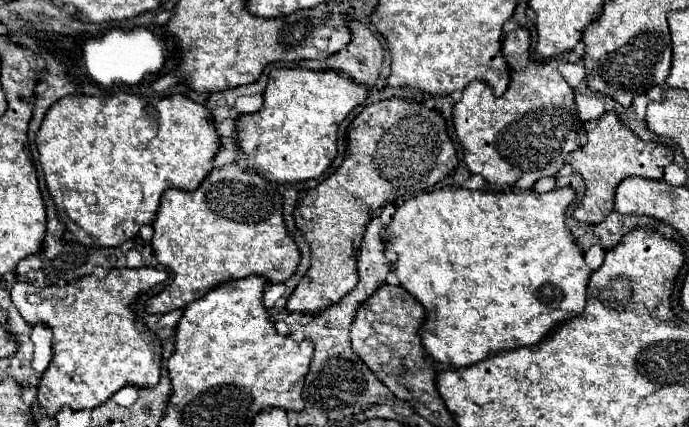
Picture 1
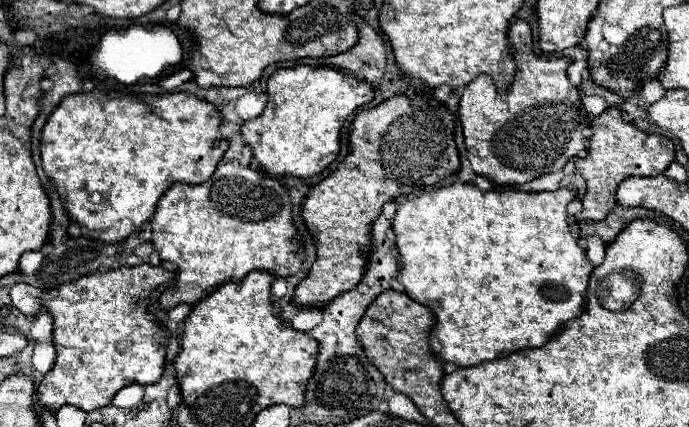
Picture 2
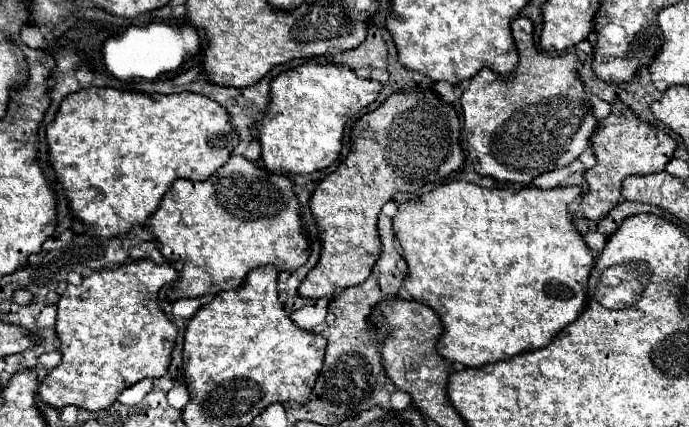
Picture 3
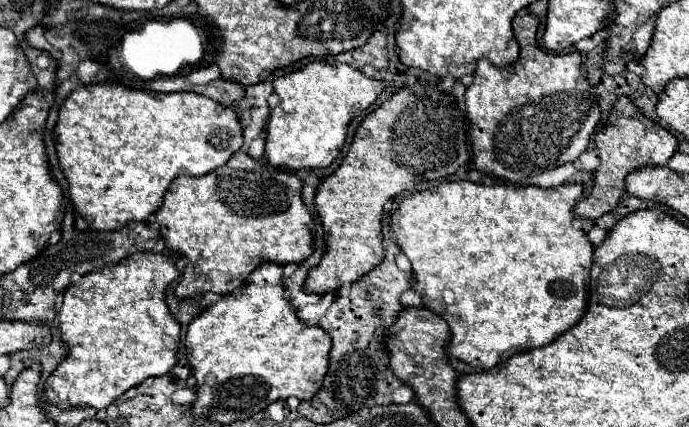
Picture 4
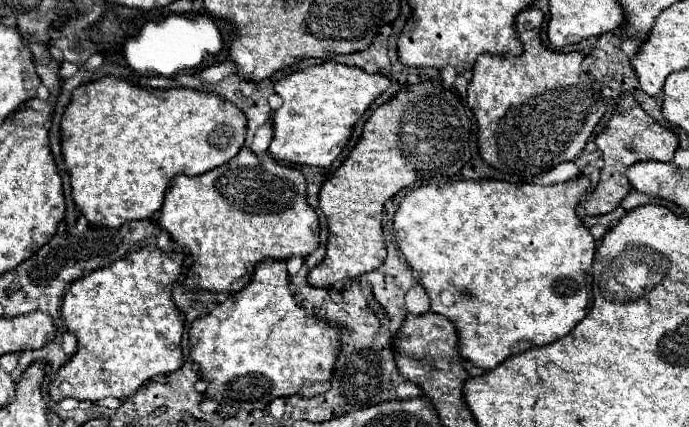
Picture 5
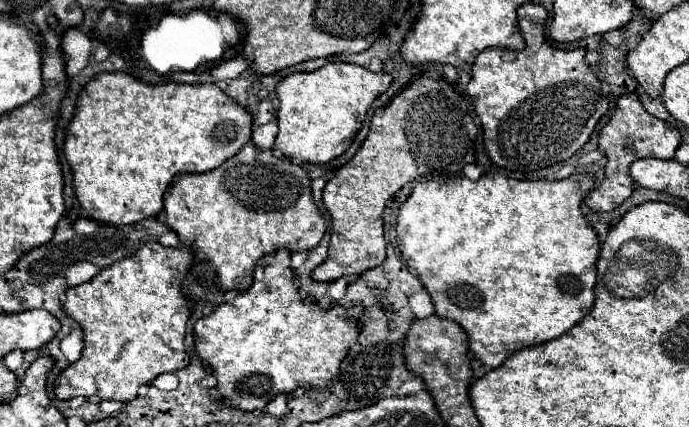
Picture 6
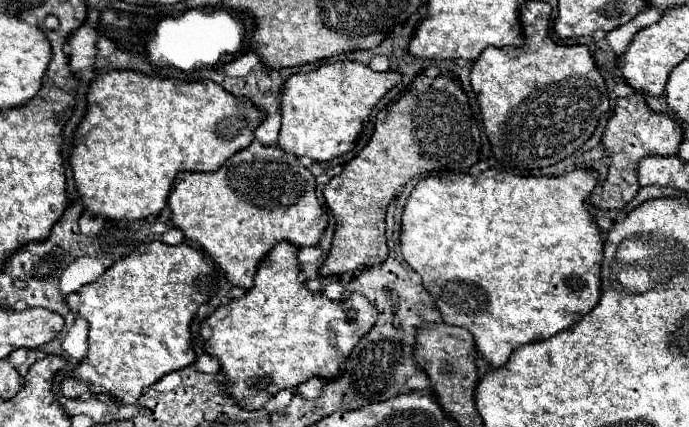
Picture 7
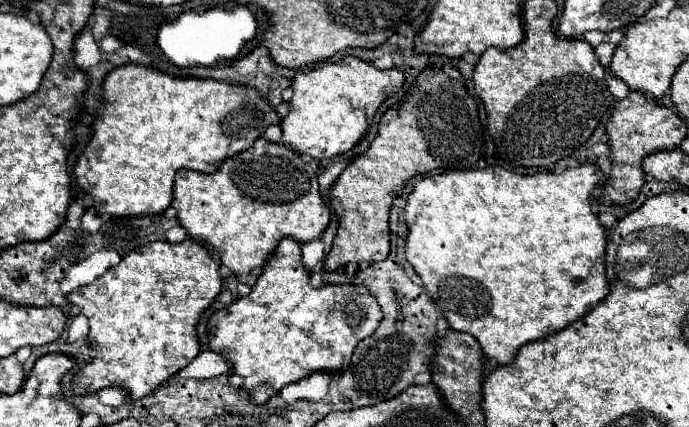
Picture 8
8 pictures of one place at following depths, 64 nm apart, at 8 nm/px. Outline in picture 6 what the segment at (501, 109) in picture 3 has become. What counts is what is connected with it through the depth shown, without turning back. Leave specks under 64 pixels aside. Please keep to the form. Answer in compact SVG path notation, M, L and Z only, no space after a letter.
M526 2L518 10L520 32L526 42L526 48L524 50L486 48L482 54L478 54L476 62L472 64L472 80L468 84L468 94L482 120L486 152L492 158L492 162L512 172L542 170L568 160L588 142L598 120L608 110L608 100L602 94L600 80L596 78L592 68L584 62L586 50L584 48L560 50L548 44L544 36L546 18L548 12L544 6Z

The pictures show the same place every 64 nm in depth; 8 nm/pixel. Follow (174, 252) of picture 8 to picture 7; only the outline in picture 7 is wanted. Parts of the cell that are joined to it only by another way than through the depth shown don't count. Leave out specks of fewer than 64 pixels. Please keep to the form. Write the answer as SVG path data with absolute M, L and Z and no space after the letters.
M150 242L136 256L118 260L96 282L86 284L78 292L68 294L68 306L90 322L90 332L88 354L62 382L62 394L68 398L78 398L84 392L112 394L122 404L134 404L142 396L144 388L152 386L162 376L174 370L190 366L196 360L190 336L190 322L194 320L198 306L208 302L216 294L216 288L210 288L206 292L198 288L198 280L202 276L212 278L214 264L204 258L204 252L200 248L194 248L186 242L176 246L168 246L164 242Z

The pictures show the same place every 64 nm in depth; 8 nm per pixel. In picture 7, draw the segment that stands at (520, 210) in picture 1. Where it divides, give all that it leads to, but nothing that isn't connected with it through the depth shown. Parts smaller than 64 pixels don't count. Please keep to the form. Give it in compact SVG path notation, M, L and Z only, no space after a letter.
M490 168L478 176L430 176L414 186L402 212L402 256L422 276L424 288L434 298L444 322L466 328L476 338L478 354L494 368L504 366L514 348L570 328L598 304L604 240L584 208L596 182L598 174L592 170L524 178Z

